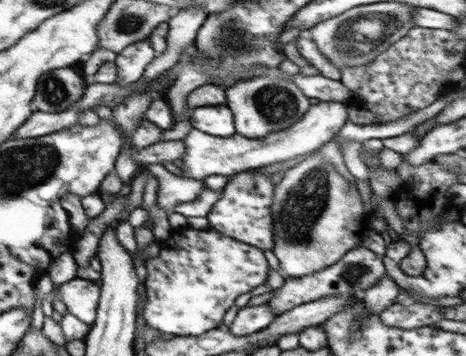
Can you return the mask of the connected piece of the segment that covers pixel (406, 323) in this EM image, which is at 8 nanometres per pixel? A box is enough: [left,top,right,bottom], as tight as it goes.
[379,303,441,330]

